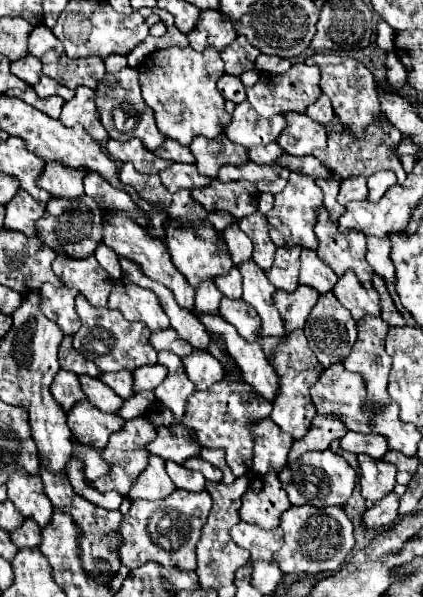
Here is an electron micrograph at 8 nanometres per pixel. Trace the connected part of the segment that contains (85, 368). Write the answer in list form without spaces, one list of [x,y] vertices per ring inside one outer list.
[[[65,336],[63,342],[61,342],[61,352],[59,352],[59,362],[61,362],[61,368],[65,370],[71,370],[75,374],[87,374],[91,378],[99,378],[101,370],[89,362],[87,358],[83,358],[71,344],[71,336]]]

